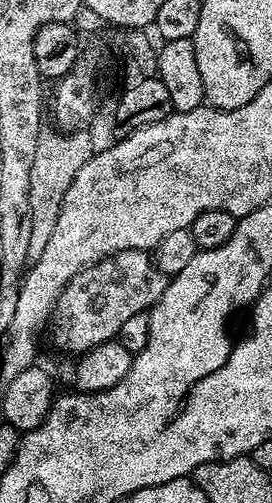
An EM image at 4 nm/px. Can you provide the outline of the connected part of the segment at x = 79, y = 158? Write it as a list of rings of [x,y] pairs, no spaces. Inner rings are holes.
[[[43,129],[38,134],[36,141],[36,157],[32,161],[30,170],[30,223],[28,230],[31,232],[28,260],[34,262],[40,259],[42,252],[50,237],[52,229],[56,229],[56,217],[60,217],[60,205],[64,201],[64,193],[68,193],[68,185],[84,169],[84,165],[96,153],[94,139],[86,129]]]

